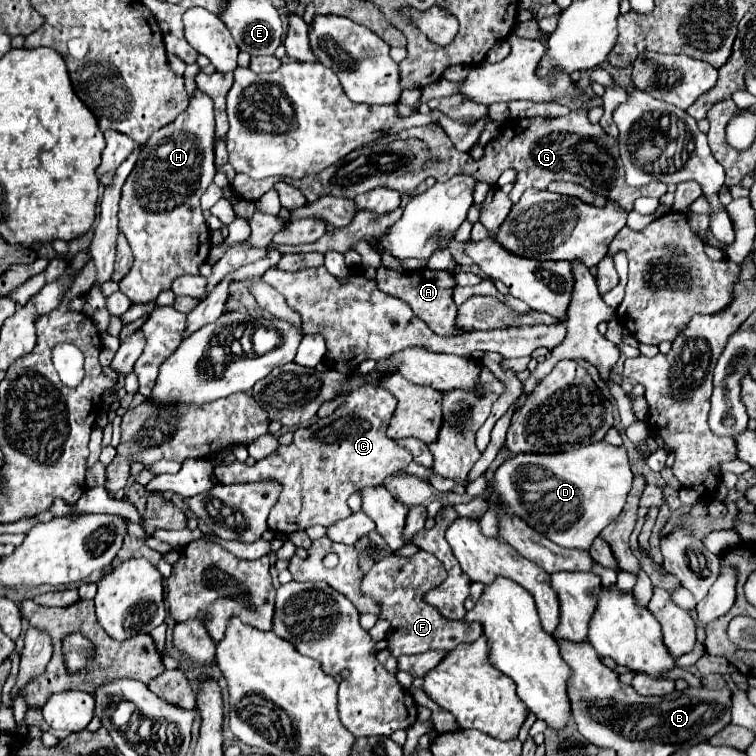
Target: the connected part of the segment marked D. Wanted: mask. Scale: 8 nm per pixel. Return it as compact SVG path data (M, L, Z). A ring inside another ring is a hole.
M605 441L599 443L589 443L583 447L577 447L573 451L563 451L563 453L519 453L519 457L511 457L503 461L491 479L491 493L499 497L503 503L509 505L509 509L525 519L537 533L543 533L547 539L555 541L561 547L571 547L571 549L589 549L593 539L605 529L613 519L619 517L625 497L631 489L633 483L633 473L627 461L627 451L625 447L615 447Z

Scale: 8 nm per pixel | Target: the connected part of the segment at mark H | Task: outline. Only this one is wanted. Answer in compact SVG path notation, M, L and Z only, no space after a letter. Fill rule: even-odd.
M195 91L189 107L167 127L153 133L139 155L139 161L131 175L127 177L119 203L119 231L127 237L133 251L133 267L119 281L119 291L125 293L131 303L147 303L155 299L161 291L171 289L171 283L181 275L199 275L199 267L207 261L211 243L211 231L205 223L205 217L199 207L201 195L213 183L217 173L215 167L215 119L213 119L213 101Z

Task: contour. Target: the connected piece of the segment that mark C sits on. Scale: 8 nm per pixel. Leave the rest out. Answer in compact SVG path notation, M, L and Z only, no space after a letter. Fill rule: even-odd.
M373 385L359 387L357 391L349 393L347 401L333 411L333 415L317 419L315 423L307 427L299 427L293 433L293 443L291 445L279 445L275 453L269 457L257 461L255 465L247 465L241 461L233 461L229 465L217 465L215 467L215 477L221 483L229 481L253 481L257 479L255 475L271 475L283 485L283 491L279 495L277 505L269 513L269 529L273 533L295 533L295 531L305 531L313 525L323 525L329 527L339 519L345 519L351 515L351 509L347 507L347 497L365 487L365 485L381 485L389 475L405 469L411 463L411 453L407 449L395 447L395 443L385 435L387 421L395 411L395 397L391 397L389 391Z

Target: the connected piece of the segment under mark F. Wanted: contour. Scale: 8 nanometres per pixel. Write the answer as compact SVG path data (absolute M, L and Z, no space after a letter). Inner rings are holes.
M417 551L413 557L401 557L401 555L387 555L379 563L371 567L371 571L361 581L361 593L365 597L375 599L379 605L379 621L389 621L391 627L385 633L387 649L393 657L399 655L413 655L413 653L425 653L425 651L449 651L455 649L459 643L471 643L479 635L483 635L483 627L479 623L469 621L451 621L439 613L433 605L427 605L423 601L425 593L439 587L447 577L447 571L443 563L427 553Z

